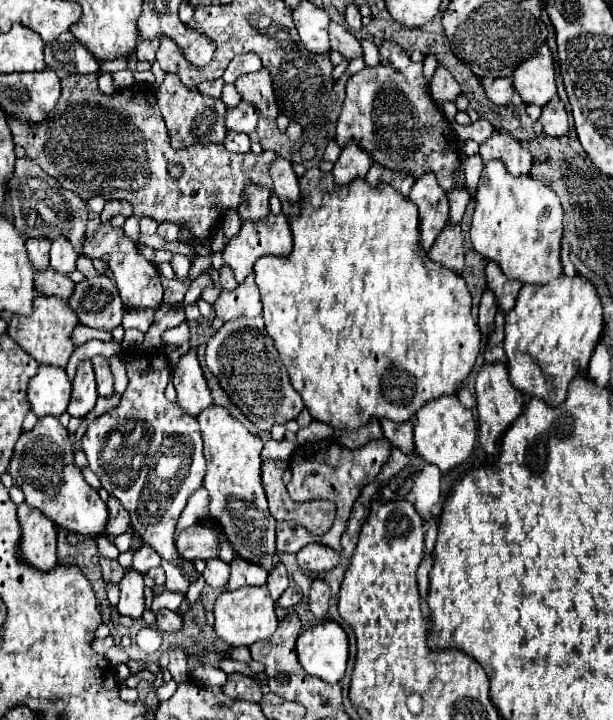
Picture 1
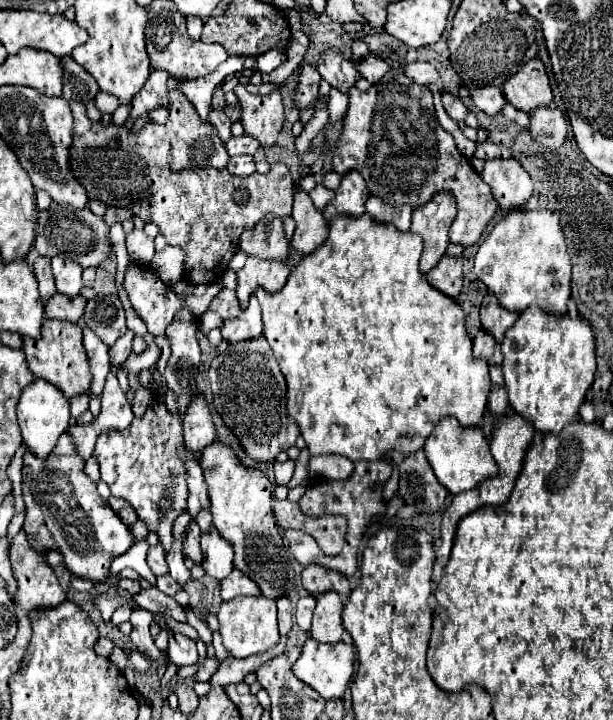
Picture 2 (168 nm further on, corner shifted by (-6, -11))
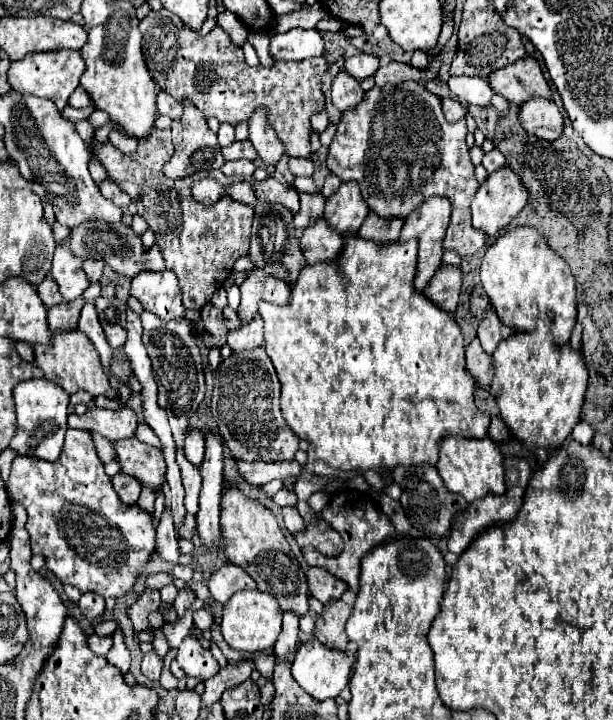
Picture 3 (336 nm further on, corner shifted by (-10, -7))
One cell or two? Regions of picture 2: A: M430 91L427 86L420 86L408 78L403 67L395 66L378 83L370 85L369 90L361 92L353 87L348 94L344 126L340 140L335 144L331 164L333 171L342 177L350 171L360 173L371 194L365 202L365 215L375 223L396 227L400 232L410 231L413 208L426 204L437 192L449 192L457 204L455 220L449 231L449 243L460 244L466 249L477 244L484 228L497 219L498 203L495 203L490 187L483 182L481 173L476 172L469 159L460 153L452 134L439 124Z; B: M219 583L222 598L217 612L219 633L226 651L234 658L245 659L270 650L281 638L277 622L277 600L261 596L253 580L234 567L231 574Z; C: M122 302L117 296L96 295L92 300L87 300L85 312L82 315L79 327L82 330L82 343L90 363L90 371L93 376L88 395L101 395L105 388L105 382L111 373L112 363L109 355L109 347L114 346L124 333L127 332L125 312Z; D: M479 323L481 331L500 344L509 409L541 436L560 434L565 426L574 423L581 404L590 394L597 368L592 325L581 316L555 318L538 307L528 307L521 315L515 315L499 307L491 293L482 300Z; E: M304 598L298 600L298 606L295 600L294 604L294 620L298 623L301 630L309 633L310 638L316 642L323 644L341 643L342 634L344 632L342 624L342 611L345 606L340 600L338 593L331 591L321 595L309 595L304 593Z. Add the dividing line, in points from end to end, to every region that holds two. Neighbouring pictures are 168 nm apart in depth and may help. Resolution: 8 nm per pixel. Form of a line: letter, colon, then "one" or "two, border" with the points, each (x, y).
A: two, border (371, 195), (380, 198), (391, 206), (408, 205), (412, 209)
B: two, border (260, 595), (241, 594), (223, 601)
C: two, border (80, 322), (84, 322), (109, 346)
D: two, border (518, 315), (508, 329), (498, 342)
E: two, border (316, 596), (312, 614), (309, 632)

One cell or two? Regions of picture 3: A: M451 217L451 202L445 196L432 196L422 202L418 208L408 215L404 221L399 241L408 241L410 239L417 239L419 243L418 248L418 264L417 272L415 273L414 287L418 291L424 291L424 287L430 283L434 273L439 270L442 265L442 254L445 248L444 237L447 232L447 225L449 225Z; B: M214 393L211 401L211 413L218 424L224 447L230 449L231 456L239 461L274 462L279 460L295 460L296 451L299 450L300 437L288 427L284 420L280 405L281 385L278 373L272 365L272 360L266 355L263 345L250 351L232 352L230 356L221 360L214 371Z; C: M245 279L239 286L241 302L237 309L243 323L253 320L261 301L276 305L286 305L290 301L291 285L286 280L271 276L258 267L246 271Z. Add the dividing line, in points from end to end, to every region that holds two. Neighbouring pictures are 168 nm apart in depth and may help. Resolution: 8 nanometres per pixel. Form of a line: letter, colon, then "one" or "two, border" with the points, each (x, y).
A: one
B: one
C: one

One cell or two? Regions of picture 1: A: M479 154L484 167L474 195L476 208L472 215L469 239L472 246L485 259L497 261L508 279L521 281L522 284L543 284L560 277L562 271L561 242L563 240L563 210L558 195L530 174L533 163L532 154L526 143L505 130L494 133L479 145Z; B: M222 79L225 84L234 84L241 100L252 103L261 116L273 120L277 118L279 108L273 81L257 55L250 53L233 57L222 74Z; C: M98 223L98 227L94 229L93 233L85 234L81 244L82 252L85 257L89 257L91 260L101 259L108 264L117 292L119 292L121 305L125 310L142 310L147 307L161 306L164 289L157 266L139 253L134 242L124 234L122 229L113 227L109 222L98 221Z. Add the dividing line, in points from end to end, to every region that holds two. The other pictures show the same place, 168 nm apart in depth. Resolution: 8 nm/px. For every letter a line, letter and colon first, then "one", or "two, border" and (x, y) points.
A: two, border (484, 164), (492, 159), (500, 159), (513, 175), (529, 174)
B: two, border (262, 68), (247, 72), (232, 83)
C: one

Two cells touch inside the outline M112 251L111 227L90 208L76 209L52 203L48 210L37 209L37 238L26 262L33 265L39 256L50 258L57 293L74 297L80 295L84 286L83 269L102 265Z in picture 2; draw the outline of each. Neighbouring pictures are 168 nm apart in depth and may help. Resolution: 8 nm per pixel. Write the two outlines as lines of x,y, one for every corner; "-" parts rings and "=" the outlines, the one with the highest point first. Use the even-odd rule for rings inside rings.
52,203
48,210
37,209
37,238
34,249
26,259
33,265
35,258
47,256
66,256
78,262
82,269
97,267
112,254
111,227
104,220
91,212
90,208
76,209
58,203
=
66,256
51,258
51,271
55,278
57,293
65,296
79,296
83,288
83,269
78,262

